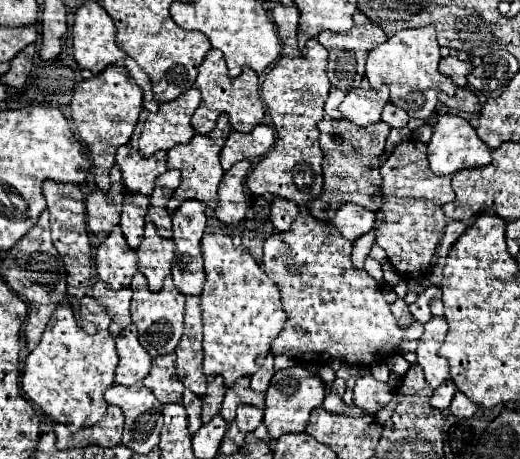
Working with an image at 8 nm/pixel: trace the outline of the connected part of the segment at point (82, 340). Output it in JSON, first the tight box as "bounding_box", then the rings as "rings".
{"bounding_box":[21,299,117,431],"rings":[[[63,299],[53,311],[41,343],[27,355],[21,373],[21,389],[45,415],[77,431],[95,425],[107,411],[103,393],[113,385],[117,369],[115,337],[109,329],[97,329],[89,335],[73,317],[73,309]]]}

